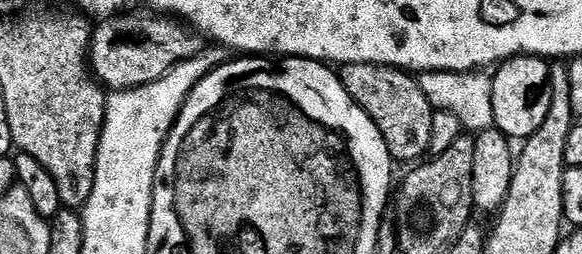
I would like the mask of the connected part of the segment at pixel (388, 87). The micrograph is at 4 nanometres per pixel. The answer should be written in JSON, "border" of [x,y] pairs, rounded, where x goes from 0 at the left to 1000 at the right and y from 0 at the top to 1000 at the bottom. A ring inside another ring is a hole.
{"border":[[[631,244],[584,256],[582,295],[596,370],[603,370],[607,398],[648,484],[677,634],[716,638],[729,618],[723,610],[737,598],[741,465],[747,429],[734,402],[734,370],[727,370],[715,295],[692,268]]]}

